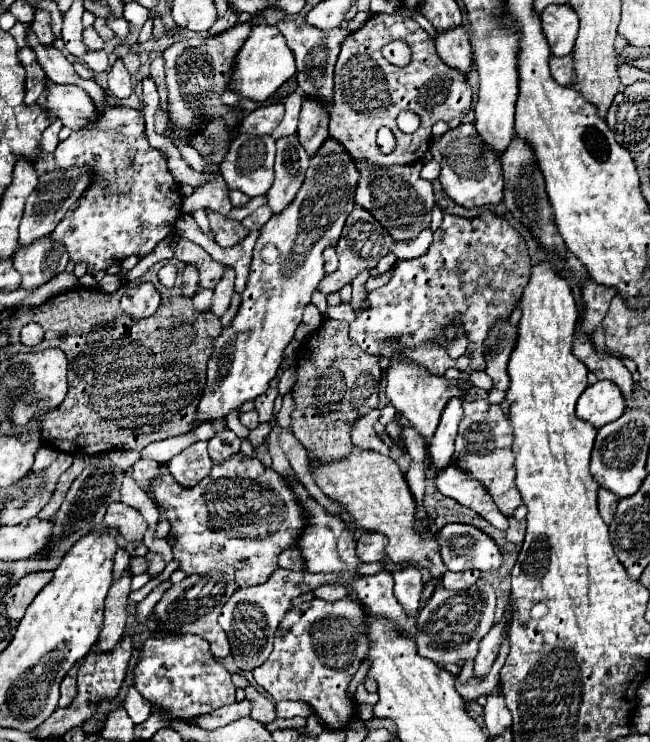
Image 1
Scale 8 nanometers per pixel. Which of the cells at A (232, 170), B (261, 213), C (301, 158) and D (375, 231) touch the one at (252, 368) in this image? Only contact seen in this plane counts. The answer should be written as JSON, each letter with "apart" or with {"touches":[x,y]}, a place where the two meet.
{"A":"apart","B":{"touches":[266,222]},"C":{"touches":[299,188]},"D":{"touches":[349,213]}}

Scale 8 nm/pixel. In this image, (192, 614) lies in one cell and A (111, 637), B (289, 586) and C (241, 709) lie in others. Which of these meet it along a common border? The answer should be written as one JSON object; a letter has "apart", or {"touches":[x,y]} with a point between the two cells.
{"A":"apart","B":{"touches":[219,623]},"C":"apart"}

